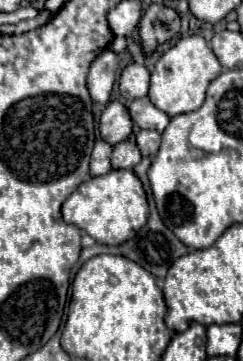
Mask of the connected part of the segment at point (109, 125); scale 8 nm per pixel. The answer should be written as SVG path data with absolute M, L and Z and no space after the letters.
M110 101L100 115L98 129L100 137L110 145L124 141L132 133L132 119L128 117L128 109L118 101Z

